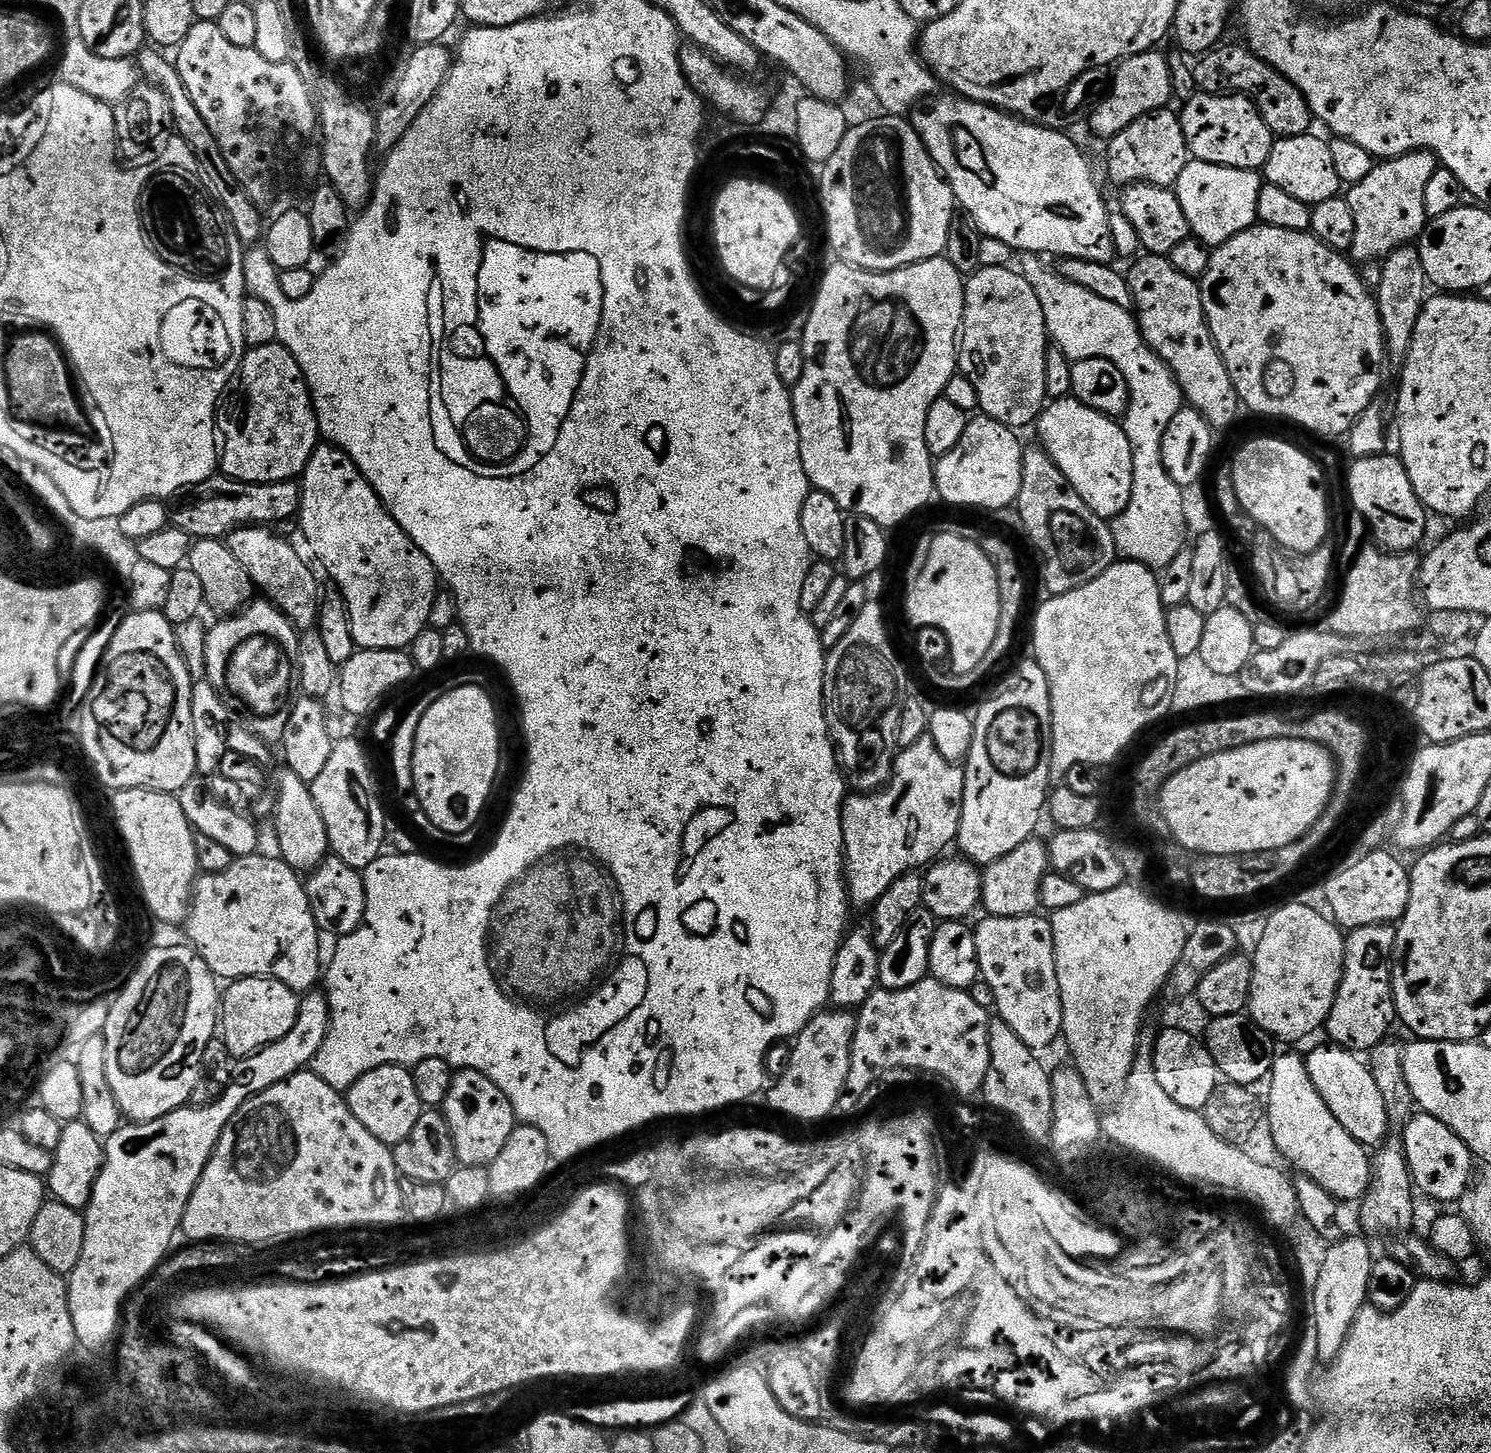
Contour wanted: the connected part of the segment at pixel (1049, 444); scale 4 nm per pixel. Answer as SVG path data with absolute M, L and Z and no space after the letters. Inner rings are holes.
M1065 398L1063 400L1052 400L1041 411L1038 421L1040 428L1040 440L1048 457L1062 470L1062 474L1074 486L1078 498L1094 510L1103 520L1111 522L1130 502L1130 494L1134 486L1134 458L1130 450L1130 438L1126 438L1123 423L1119 419L1102 414L1090 406L1083 404L1081 400L1075 398Z

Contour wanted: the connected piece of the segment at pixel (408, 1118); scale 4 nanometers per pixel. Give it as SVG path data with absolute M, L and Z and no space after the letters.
M399 1064L378 1066L378 1070L362 1074L362 1078L358 1078L358 1082L348 1089L346 1099L354 1118L358 1118L358 1122L362 1122L362 1126L366 1126L374 1138L389 1146L400 1144L402 1138L410 1135L422 1111L412 1073Z

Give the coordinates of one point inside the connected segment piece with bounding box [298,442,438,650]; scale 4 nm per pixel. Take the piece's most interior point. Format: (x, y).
(389, 586)

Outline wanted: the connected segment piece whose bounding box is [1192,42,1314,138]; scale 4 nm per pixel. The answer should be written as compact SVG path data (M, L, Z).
M1221 43L1212 49L1211 52L1203 53L1199 57L1200 60L1195 62L1192 69L1193 76L1196 79L1196 87L1201 92L1209 92L1215 96L1223 96L1225 94L1239 94L1247 96L1256 109L1260 111L1260 116L1266 122L1266 126L1272 132L1273 137L1283 138L1286 136L1306 136L1313 131L1314 117L1310 106L1306 102L1306 98L1298 90L1298 86L1294 86L1294 82L1290 82L1278 70L1274 70L1274 66L1270 66L1262 58L1258 58L1253 54L1252 49L1240 44Z

